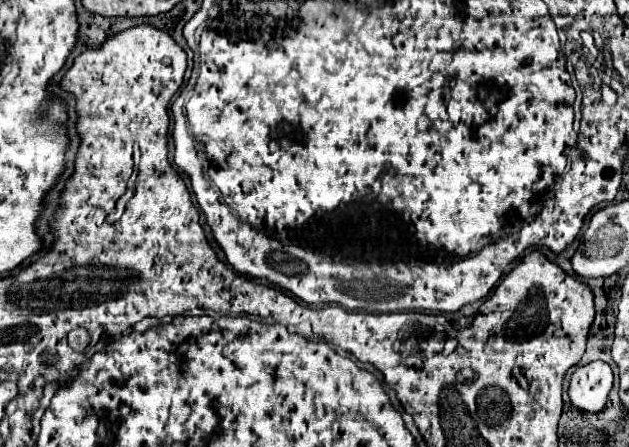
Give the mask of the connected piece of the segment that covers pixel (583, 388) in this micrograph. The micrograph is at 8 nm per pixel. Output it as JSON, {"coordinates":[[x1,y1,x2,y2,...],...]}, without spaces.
{"coordinates":[[593,361,581,365,571,375,569,383,571,403,583,411,599,413,605,409,611,385,613,385,613,373,605,361]]}

